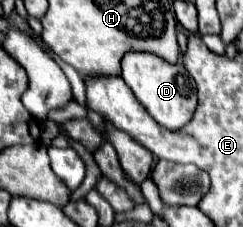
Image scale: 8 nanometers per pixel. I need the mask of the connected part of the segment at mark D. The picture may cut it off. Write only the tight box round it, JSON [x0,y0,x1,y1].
[121,53,197,131]

